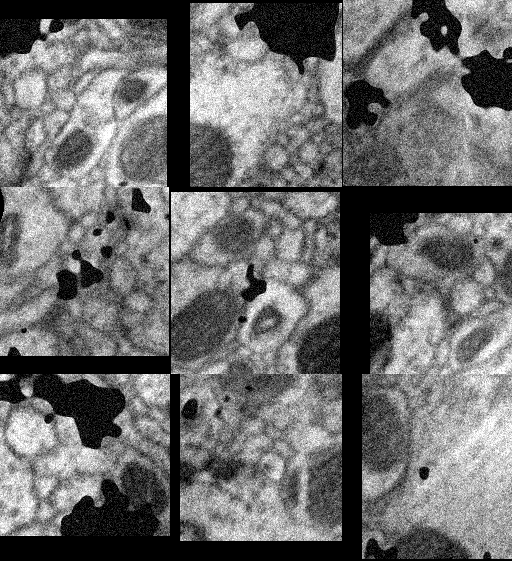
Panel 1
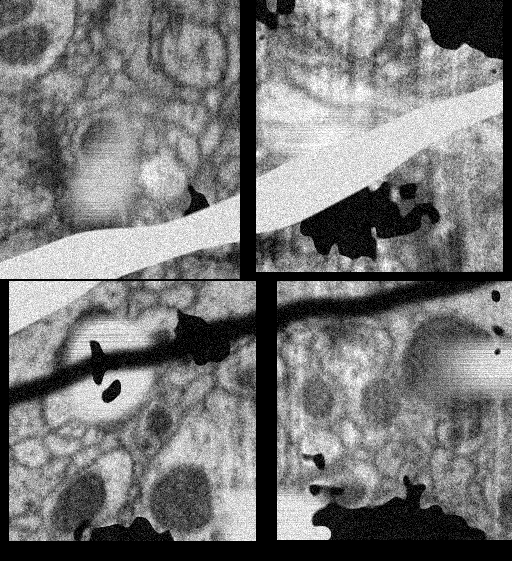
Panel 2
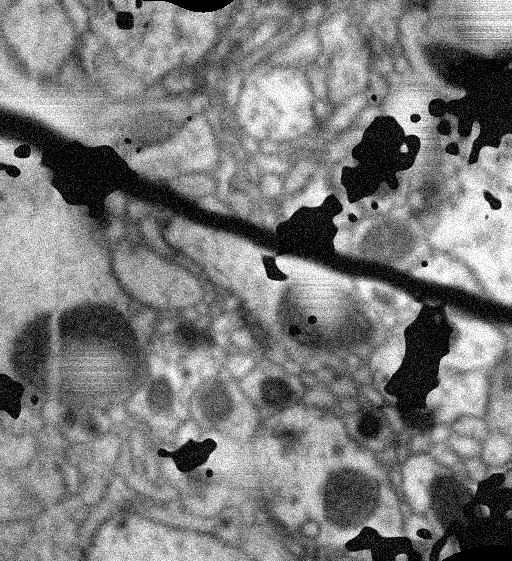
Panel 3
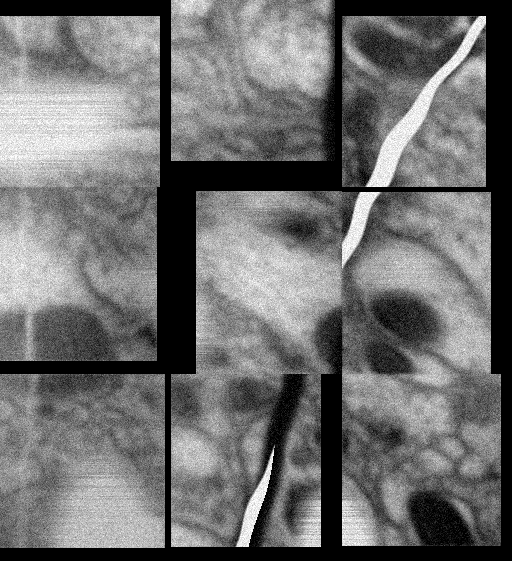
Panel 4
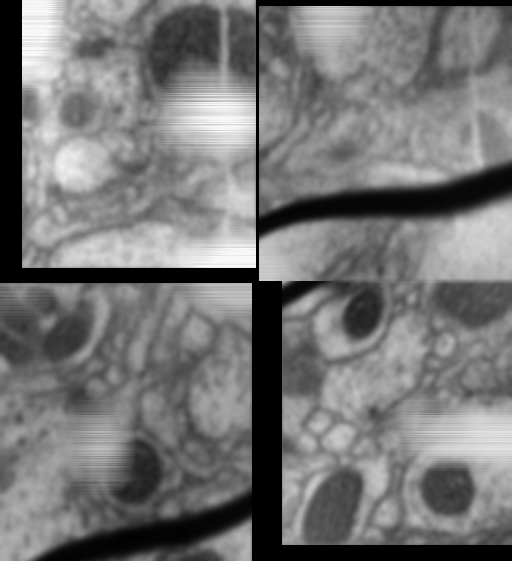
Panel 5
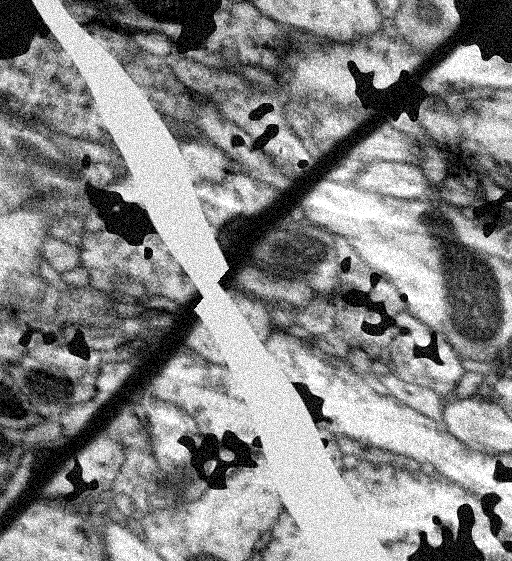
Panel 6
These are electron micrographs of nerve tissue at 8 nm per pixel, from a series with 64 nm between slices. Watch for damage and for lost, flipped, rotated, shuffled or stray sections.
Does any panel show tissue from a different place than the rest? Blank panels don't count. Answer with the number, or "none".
6

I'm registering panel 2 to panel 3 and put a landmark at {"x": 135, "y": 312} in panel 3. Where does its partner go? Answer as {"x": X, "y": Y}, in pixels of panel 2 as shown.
{"x": 412, "y": 318}

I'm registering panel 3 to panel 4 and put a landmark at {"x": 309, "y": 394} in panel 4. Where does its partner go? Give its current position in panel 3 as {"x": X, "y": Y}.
{"x": 355, "y": 383}

